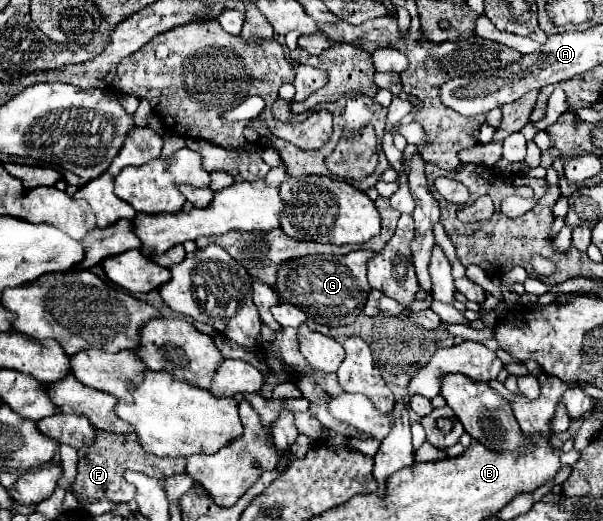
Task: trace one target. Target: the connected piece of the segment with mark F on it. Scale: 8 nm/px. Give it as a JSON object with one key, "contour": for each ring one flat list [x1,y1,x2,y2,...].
{"contour":[[96,430,94,442,86,448,78,450,78,474,70,486,74,494,80,494,82,500,96,500,96,498,108,498,112,502,128,502,130,500,130,484,124,480,126,470,136,470,146,476,164,480,172,474,184,472,186,458,156,458,142,450,142,446,136,442,134,434,114,434,114,432,100,432]]}

